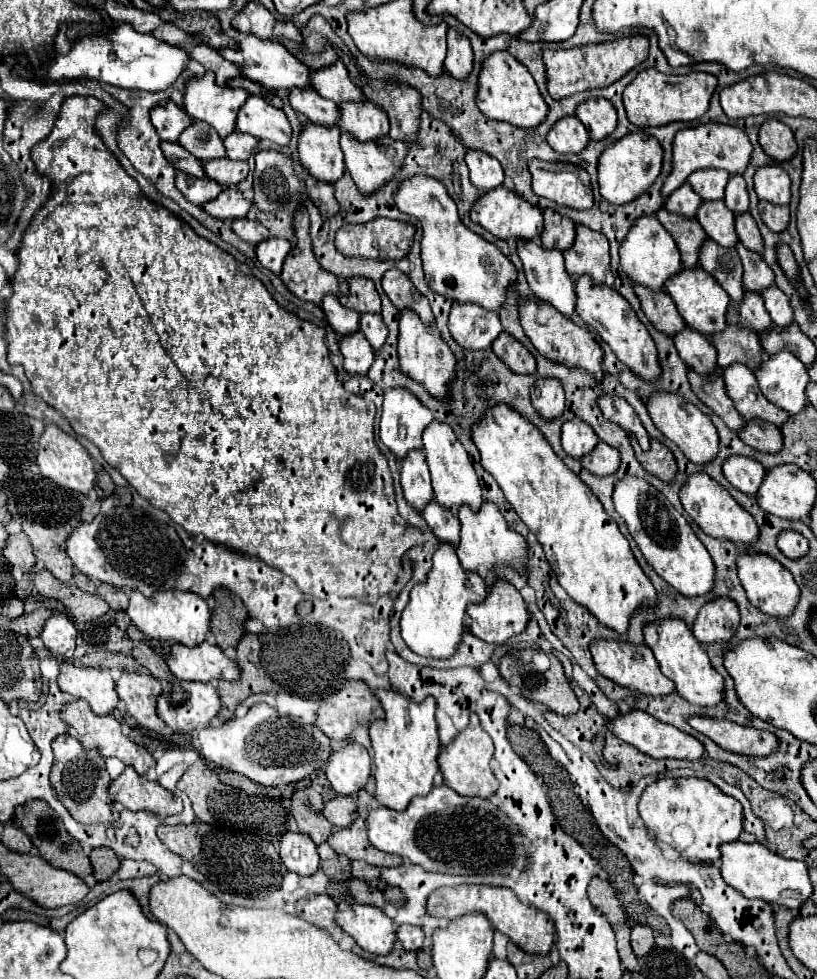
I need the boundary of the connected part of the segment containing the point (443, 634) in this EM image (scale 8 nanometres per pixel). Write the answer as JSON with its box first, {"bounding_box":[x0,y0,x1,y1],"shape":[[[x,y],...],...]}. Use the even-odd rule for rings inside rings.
{"bounding_box":[400,544,488,660],"shape":[[[442,544],[434,552],[434,566],[428,572],[426,582],[416,584],[410,592],[410,602],[402,612],[400,628],[408,648],[424,658],[446,660],[456,654],[466,632],[466,610],[474,602],[482,602],[488,596],[486,584],[480,576],[468,576],[456,556],[454,546]]]}

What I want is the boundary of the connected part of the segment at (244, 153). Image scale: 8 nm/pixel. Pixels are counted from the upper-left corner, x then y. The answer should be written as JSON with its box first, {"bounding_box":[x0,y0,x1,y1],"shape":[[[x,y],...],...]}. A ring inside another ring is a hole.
{"bounding_box":[224,130,258,160],"shape":[[[236,130],[224,140],[224,146],[226,146],[226,154],[230,160],[248,160],[248,156],[258,146],[258,140],[250,134],[242,134]]]}

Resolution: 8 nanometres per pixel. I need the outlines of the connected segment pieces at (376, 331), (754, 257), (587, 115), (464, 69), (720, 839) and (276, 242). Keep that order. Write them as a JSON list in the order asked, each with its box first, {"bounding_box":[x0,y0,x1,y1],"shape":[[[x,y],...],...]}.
[{"bounding_box":[360,314,388,352],"shape":[[[362,314],[360,316],[360,332],[364,334],[364,338],[370,342],[370,346],[378,352],[388,336],[386,324],[382,322],[382,316],[376,314]]]},{"bounding_box":[736,244,774,294],"shape":[[[738,244],[736,250],[738,250],[740,258],[742,258],[744,288],[748,292],[762,294],[762,290],[774,286],[774,272],[770,270],[770,266],[764,262],[764,258],[760,254],[754,254],[754,252],[746,250],[742,244]]]},{"bounding_box":[576,98,618,140],"shape":[[[592,98],[592,100],[582,102],[576,108],[576,116],[586,126],[592,140],[608,138],[616,130],[616,124],[618,124],[614,106],[606,102],[604,98]]]},{"bounding_box":[444,28,472,80],"shape":[[[448,28],[448,56],[444,62],[446,72],[456,80],[466,80],[472,72],[472,46],[470,40],[454,28]]]},{"bounding_box":[640,778,742,862],"shape":[[[664,778],[658,780],[650,786],[646,786],[646,790],[642,792],[640,798],[640,816],[646,824],[646,828],[650,828],[656,836],[656,840],[670,844],[680,856],[686,856],[690,862],[712,862],[720,858],[720,846],[726,842],[736,842],[740,832],[742,832],[742,804],[736,798],[730,798],[726,794],[722,794],[712,782],[708,780],[700,780],[700,778]]]},{"bounding_box":[256,238,292,276],"shape":[[[268,238],[268,242],[260,242],[260,246],[256,246],[256,256],[264,268],[268,268],[278,276],[282,272],[282,264],[290,254],[290,250],[292,246],[288,240]]]}]

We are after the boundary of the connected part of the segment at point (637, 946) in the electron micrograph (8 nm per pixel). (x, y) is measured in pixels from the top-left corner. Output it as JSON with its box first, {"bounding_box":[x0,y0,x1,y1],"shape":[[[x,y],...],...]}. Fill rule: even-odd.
{"bounding_box":[632,924,654,956],"shape":[[[636,924],[632,928],[632,950],[636,956],[644,956],[650,952],[650,948],[654,946],[654,936],[652,930],[644,924]]]}

